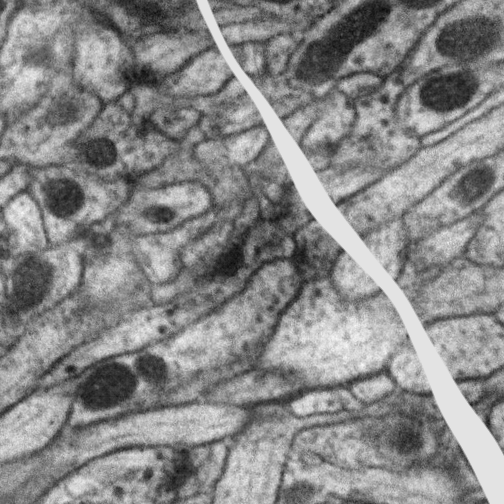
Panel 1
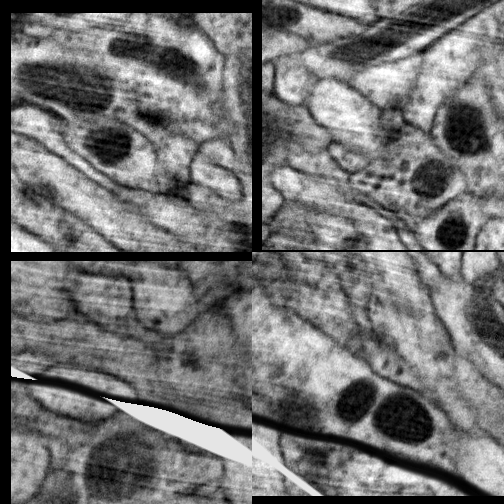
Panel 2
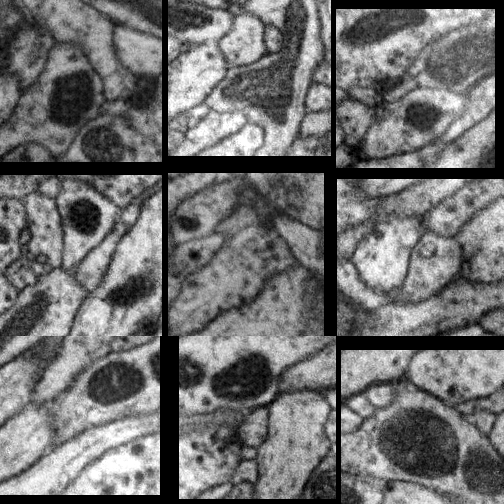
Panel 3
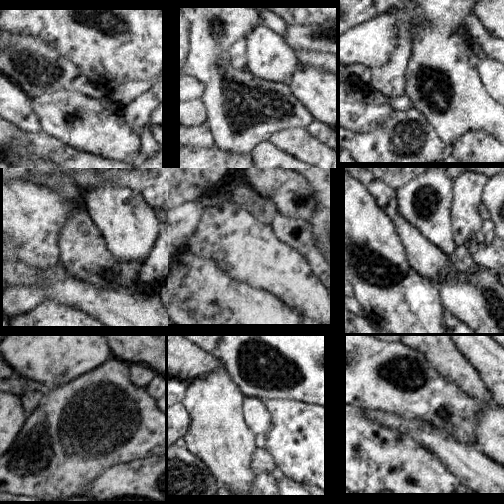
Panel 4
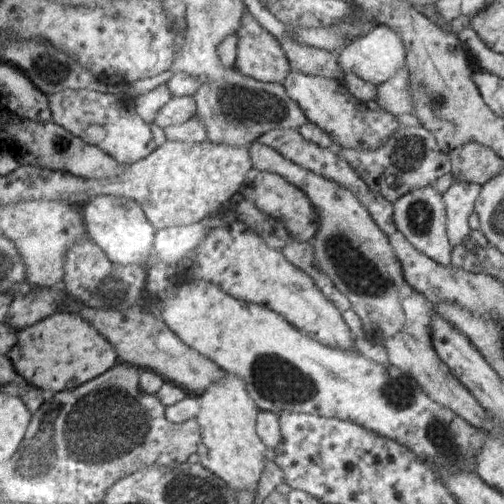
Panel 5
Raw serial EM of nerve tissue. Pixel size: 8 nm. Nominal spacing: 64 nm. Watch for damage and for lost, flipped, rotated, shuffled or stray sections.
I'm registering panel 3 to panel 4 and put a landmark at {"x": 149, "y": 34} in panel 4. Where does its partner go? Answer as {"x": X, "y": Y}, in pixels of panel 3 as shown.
{"x": 341, "y": 36}

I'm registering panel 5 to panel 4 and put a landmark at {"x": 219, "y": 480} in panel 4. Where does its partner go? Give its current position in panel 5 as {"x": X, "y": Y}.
{"x": 232, "y": 496}

